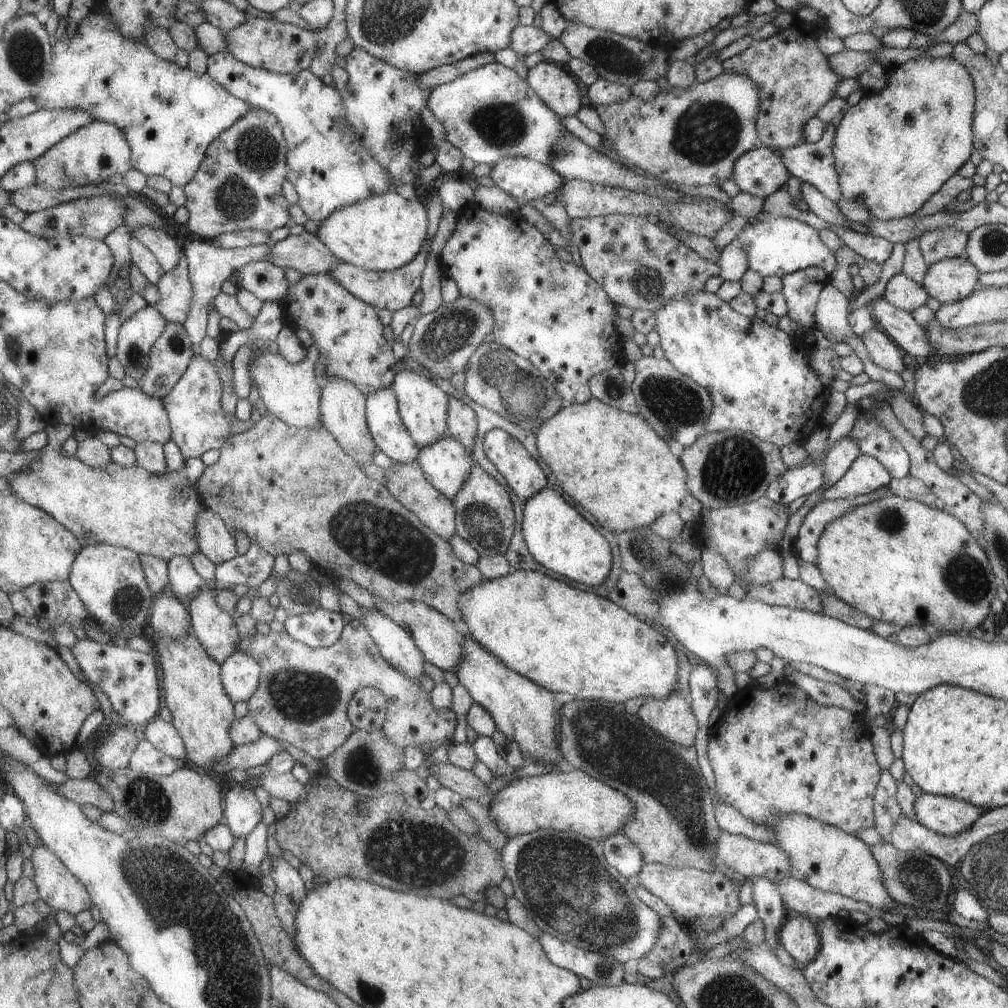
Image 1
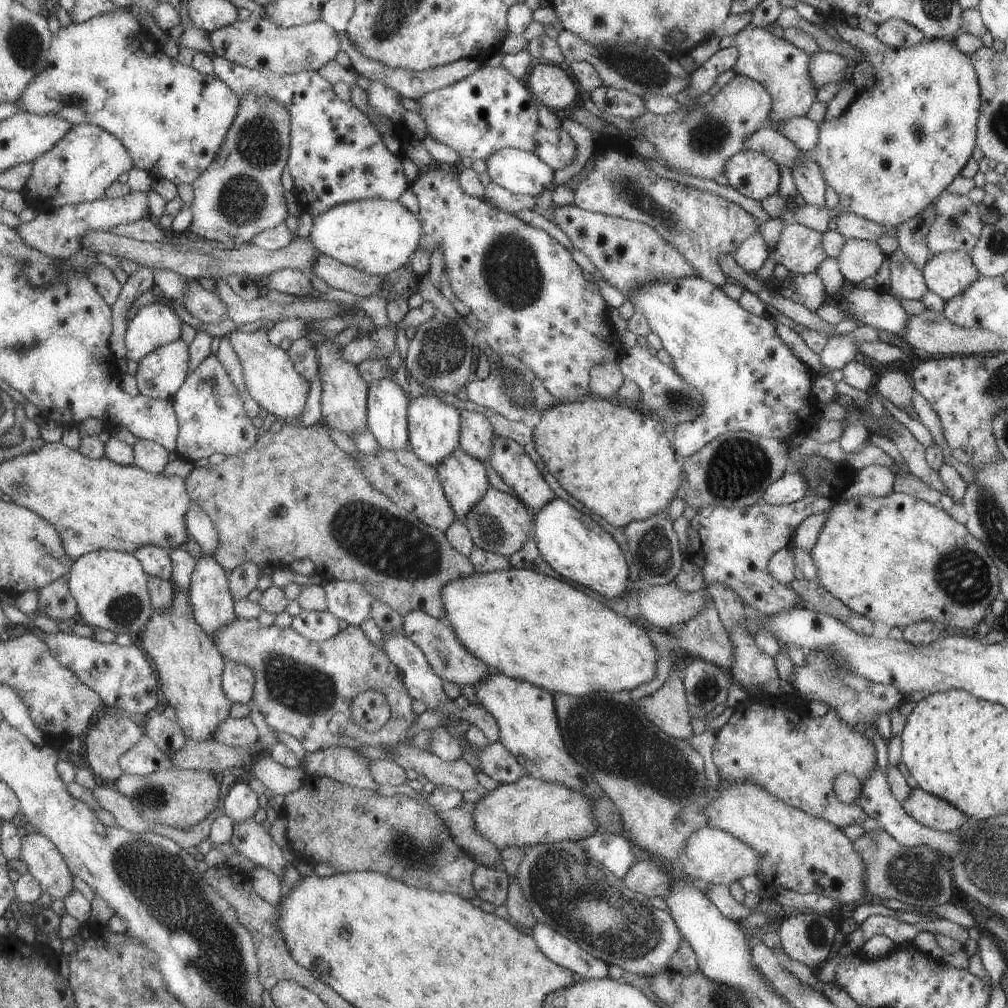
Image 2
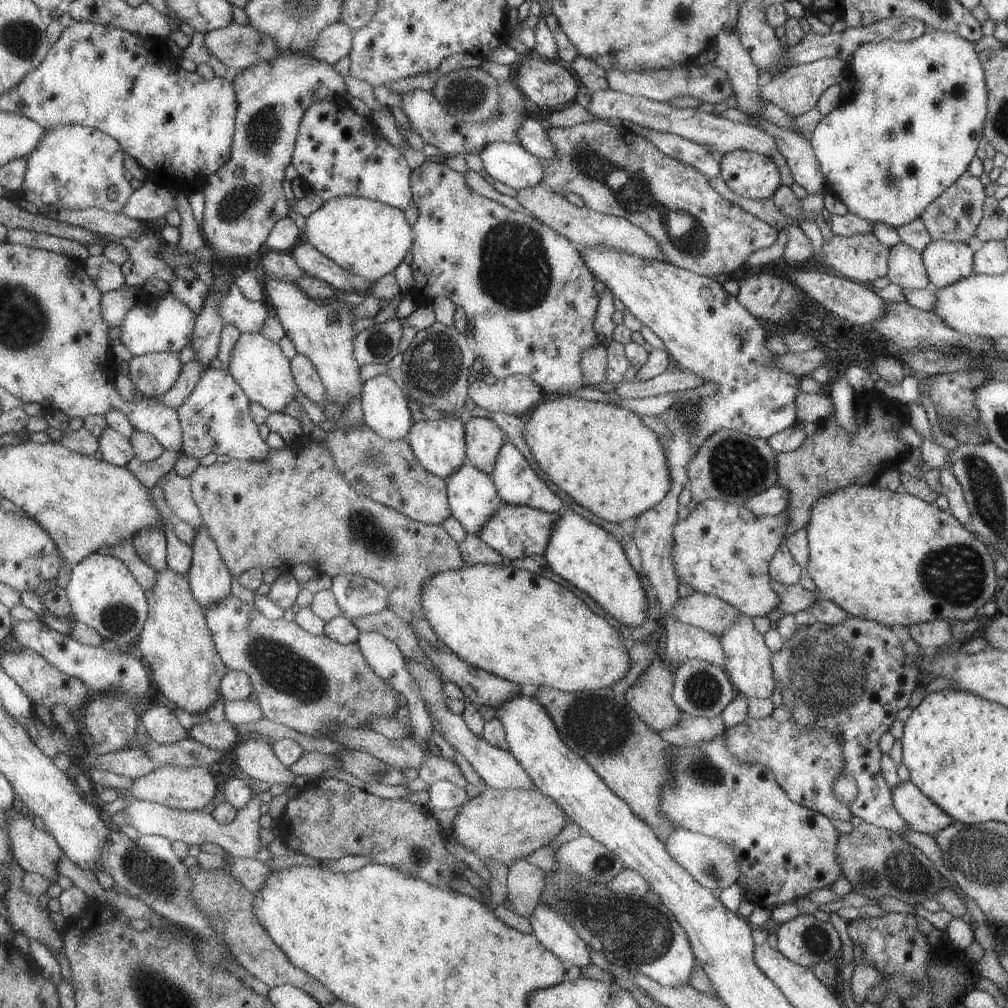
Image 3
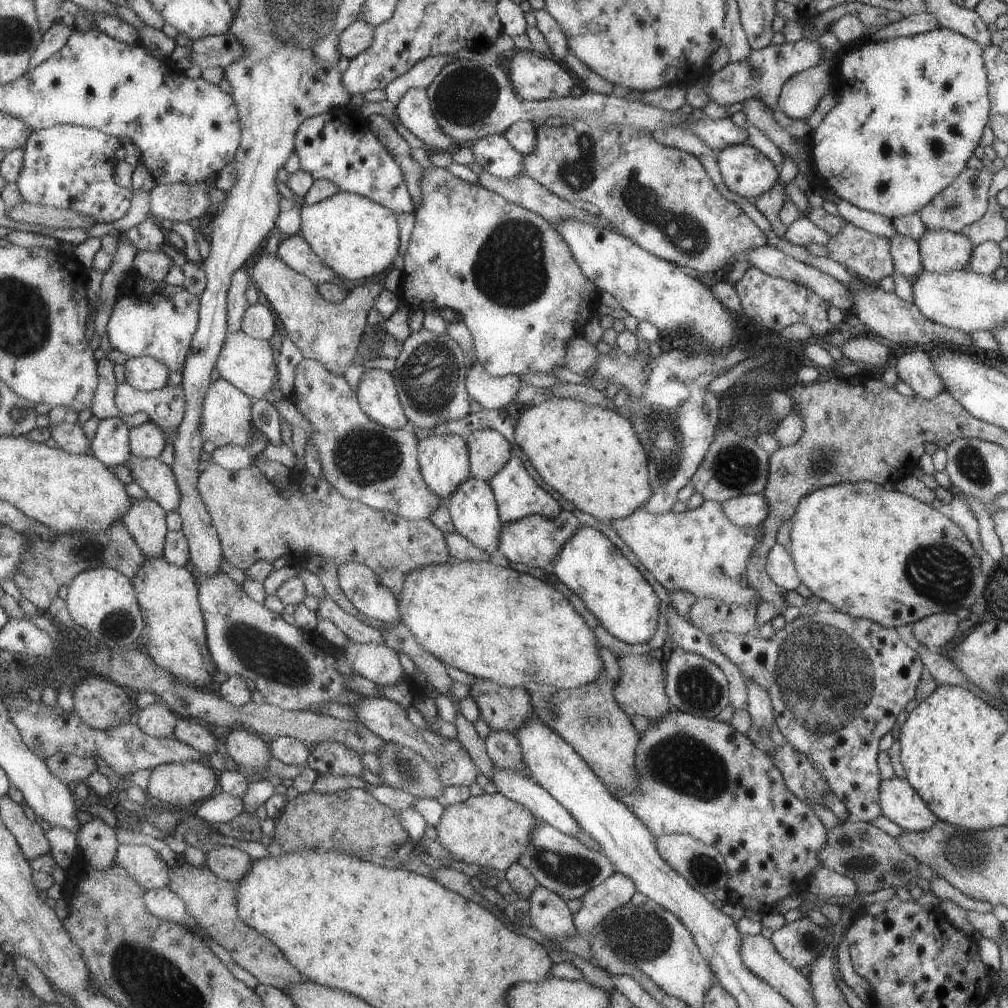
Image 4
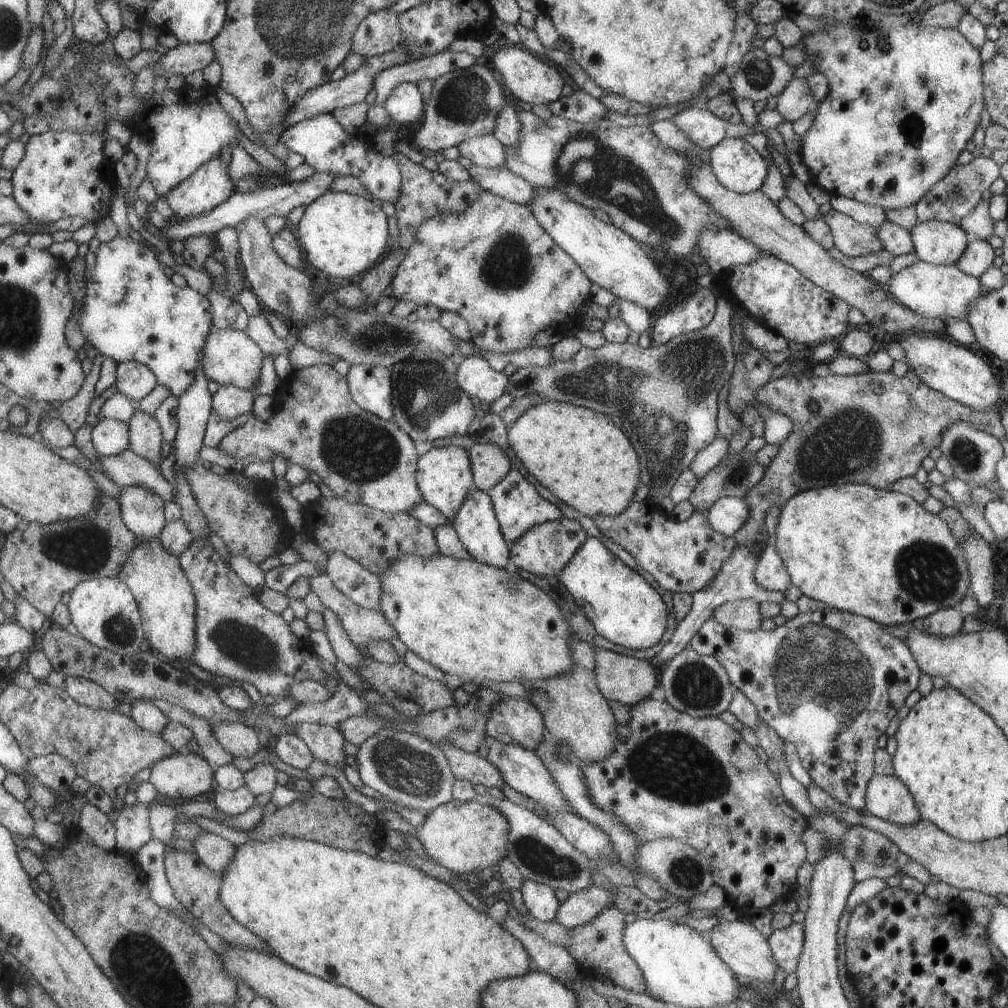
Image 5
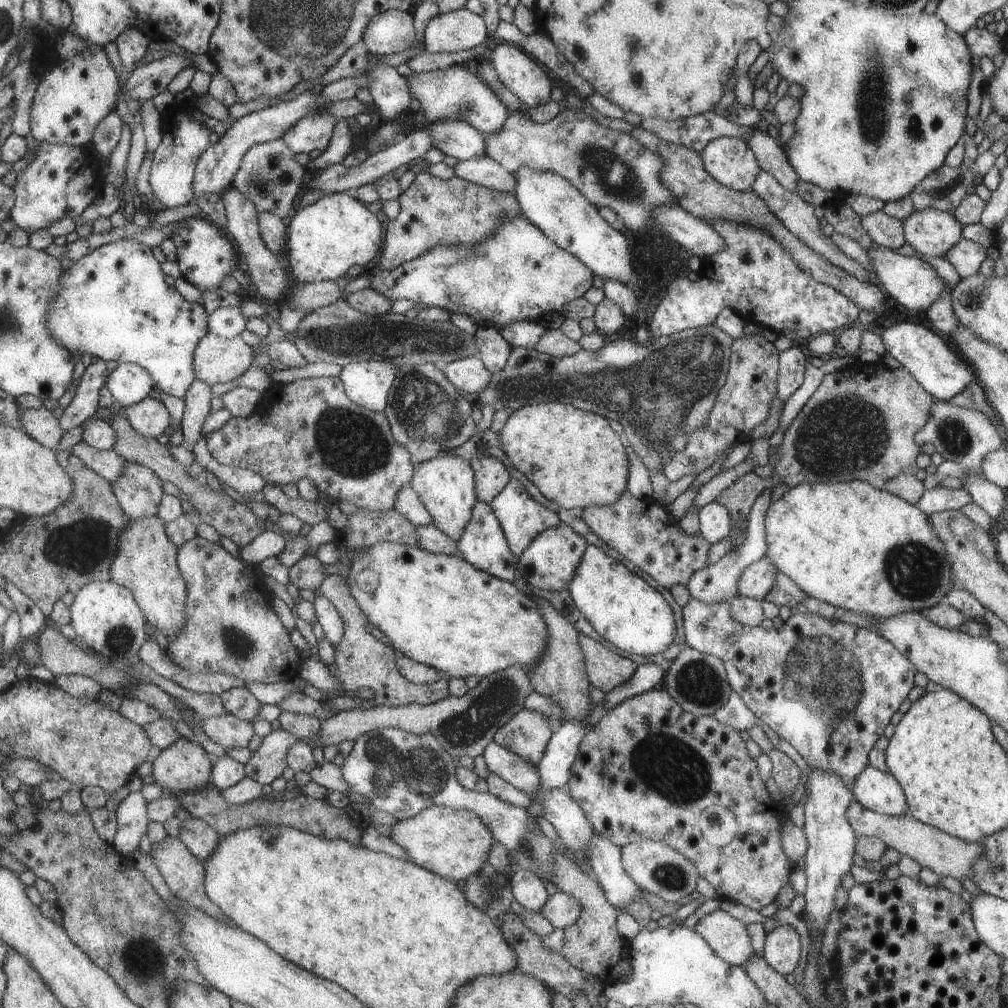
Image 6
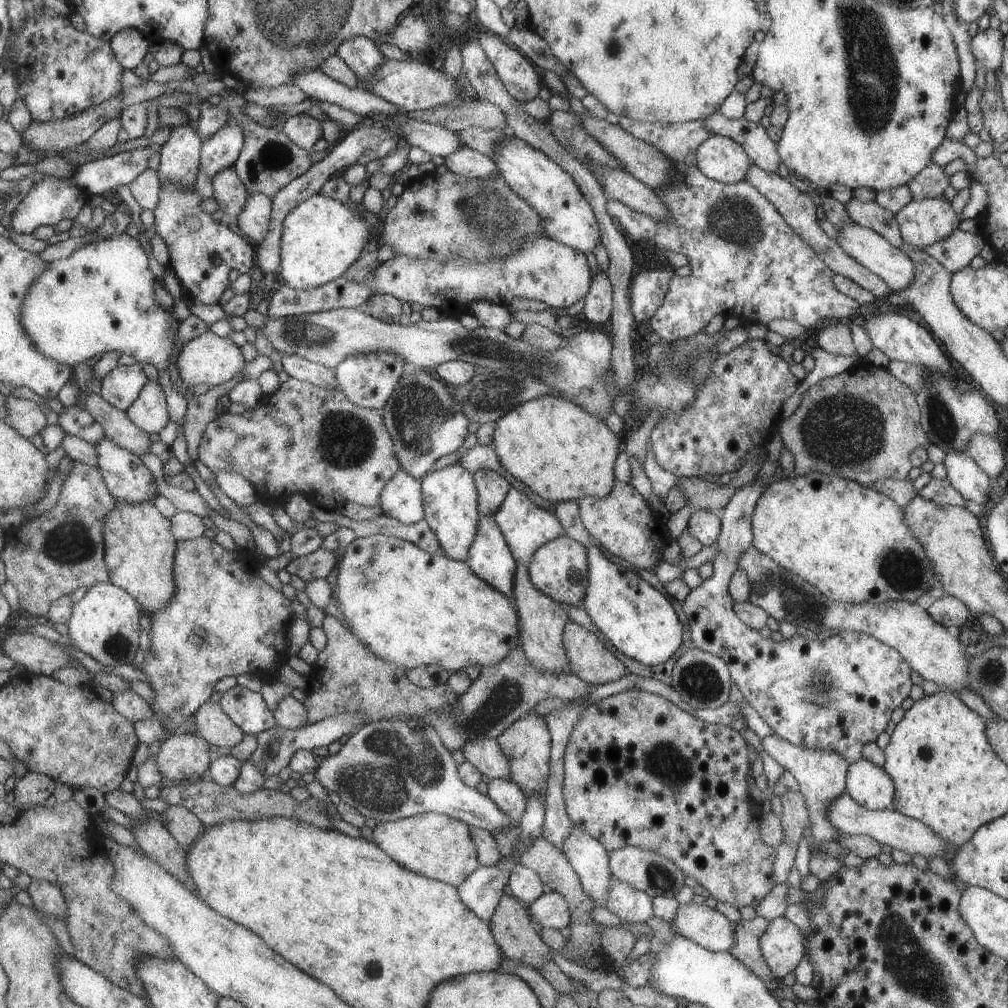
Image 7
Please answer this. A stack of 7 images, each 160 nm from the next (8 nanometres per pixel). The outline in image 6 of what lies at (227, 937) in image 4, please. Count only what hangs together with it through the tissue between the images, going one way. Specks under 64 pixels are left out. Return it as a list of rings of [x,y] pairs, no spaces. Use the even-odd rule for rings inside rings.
[[[167,835],[165,840],[154,842],[152,855],[176,897],[188,900],[191,905],[203,909],[208,915],[232,923],[232,920],[226,916],[223,909],[215,904],[207,894],[206,866],[204,862],[198,856],[195,856],[181,839]]]

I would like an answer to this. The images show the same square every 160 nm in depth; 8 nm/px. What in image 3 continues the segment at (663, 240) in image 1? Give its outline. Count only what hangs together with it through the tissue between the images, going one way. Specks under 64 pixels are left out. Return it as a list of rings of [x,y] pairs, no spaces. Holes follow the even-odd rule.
[[[541,182],[535,186],[516,190],[515,200],[531,216],[547,225],[551,230],[570,240],[576,247],[609,247],[616,251],[625,251],[632,255],[639,255],[644,259],[666,261],[656,240],[653,240],[644,230],[632,225],[628,220],[604,215],[592,211],[585,206],[575,207],[563,194],[557,194]]]

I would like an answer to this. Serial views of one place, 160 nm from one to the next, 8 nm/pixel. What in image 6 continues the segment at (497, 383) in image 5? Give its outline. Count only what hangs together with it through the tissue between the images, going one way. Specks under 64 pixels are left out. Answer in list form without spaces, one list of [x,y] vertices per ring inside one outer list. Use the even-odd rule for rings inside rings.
[[[467,357],[440,366],[445,378],[460,392],[470,397],[476,395],[489,382],[491,374],[481,359]]]

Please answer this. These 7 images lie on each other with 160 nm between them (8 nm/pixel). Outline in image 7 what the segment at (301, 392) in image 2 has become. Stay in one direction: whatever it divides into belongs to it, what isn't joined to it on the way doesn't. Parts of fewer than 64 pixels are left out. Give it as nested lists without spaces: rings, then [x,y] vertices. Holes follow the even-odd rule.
[[[205,331],[202,335],[185,343],[181,348],[177,369],[183,382],[189,387],[197,386],[197,384],[199,386],[207,384],[209,387],[214,387],[241,375],[246,364],[245,358],[243,358],[243,354],[235,342],[211,331]]]

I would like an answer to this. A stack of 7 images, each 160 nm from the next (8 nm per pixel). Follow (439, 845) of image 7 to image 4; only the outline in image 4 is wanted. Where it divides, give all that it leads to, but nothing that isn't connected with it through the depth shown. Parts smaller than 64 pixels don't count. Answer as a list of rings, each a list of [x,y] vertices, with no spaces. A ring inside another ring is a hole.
[[[501,793],[470,796],[467,800],[447,805],[434,826],[437,842],[459,864],[475,864],[491,873],[517,863],[523,847],[539,821],[526,809]]]

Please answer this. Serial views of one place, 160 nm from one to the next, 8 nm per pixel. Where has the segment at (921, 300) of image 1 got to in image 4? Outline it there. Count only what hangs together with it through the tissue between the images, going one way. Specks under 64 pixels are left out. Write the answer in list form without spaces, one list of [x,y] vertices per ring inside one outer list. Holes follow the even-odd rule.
[[[895,232],[890,236],[889,242],[894,268],[911,282],[923,271],[918,242]]]

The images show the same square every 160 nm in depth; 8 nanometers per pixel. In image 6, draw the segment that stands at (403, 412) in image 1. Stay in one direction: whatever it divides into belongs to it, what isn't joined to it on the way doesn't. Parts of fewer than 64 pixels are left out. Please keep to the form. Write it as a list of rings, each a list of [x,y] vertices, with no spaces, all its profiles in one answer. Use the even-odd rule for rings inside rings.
[[[439,454],[434,459],[419,464],[419,468],[410,478],[410,485],[429,513],[431,523],[456,543],[477,501],[471,465],[455,455]]]

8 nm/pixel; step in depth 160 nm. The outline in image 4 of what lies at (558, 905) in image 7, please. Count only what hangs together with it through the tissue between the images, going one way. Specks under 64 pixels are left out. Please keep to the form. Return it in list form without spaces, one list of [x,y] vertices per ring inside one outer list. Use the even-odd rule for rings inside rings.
[[[621,873],[610,874],[578,898],[581,907],[571,915],[576,932],[580,935],[593,933],[611,911],[629,905],[635,892],[632,880]]]

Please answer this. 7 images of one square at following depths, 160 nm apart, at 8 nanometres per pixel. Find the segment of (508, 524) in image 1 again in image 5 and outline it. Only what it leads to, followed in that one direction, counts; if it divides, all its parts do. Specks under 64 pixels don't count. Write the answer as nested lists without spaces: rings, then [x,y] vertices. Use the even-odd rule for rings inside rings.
[[[562,516],[560,520],[547,521],[527,529],[513,544],[508,545],[509,558],[519,570],[525,570],[543,578],[558,577],[587,537],[578,522]]]

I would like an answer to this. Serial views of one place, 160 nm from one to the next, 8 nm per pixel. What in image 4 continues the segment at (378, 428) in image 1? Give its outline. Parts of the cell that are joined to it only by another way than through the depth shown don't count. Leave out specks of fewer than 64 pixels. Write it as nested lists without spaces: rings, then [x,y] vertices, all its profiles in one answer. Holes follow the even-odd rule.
[[[365,369],[353,391],[361,410],[373,422],[388,429],[410,429],[390,372]]]

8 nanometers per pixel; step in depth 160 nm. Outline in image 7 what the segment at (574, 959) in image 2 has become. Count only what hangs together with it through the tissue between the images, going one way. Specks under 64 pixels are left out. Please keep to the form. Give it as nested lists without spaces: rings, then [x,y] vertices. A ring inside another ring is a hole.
[[[519,864],[511,869],[506,888],[509,894],[527,905],[532,900],[539,898],[543,892],[539,875],[530,868]]]

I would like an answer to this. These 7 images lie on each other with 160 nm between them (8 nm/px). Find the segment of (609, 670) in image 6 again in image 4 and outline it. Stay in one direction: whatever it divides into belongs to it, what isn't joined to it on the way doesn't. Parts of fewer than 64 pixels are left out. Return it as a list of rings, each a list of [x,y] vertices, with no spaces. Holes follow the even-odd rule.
[[[657,654],[621,655],[618,658],[618,667],[620,673],[618,681],[613,685],[612,695],[619,708],[622,708],[629,718],[637,715],[652,721],[669,711],[670,702],[664,691],[663,668]]]

